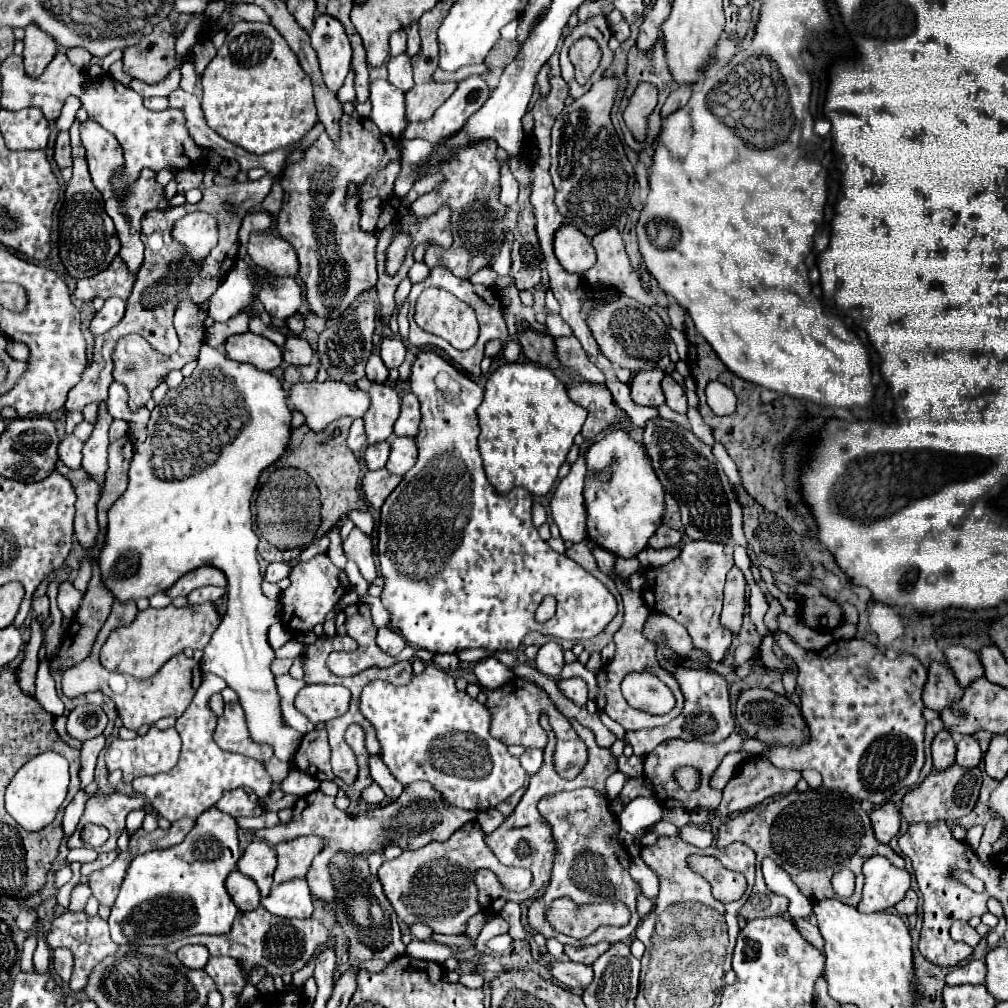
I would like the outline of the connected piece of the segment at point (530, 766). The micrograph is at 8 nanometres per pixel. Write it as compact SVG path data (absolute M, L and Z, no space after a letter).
M526 749L520 755L520 763L522 763L522 767L526 769L528 775L534 775L540 769L540 765L542 765L542 751L538 751L538 749Z

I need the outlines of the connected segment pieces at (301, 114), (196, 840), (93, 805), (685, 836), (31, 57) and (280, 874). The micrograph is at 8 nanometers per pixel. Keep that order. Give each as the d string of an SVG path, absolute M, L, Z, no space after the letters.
M238 21L228 31L224 45L218 49L216 57L202 73L200 83L204 89L202 111L208 125L226 141L256 155L296 145L318 121L314 111L314 93L310 77L302 71L296 55L292 53L284 37L270 23Z
M214 807L204 811L182 843L132 859L108 919L112 941L118 945L168 945L188 935L228 933L238 909L224 881L236 869L238 859L236 819Z
M112 791L112 793L106 793L106 795L98 795L98 793L92 795L86 801L86 809L84 809L84 815L82 815L82 819L78 823L76 833L70 835L68 841L66 841L68 849L82 847L82 841L80 841L82 827L86 823L96 823L96 825L104 825L110 831L108 841L98 849L98 853L114 851L116 849L116 839L118 839L118 835L124 829L126 815L132 809L138 809L142 805L144 805L144 801L136 801L134 797L130 797L130 795L122 793L122 791Z
M687 824L680 828L679 835L686 843L701 849L711 846L715 840L715 835L710 830L699 828L692 824Z
M30 23L26 27L26 37L24 37L24 65L26 73L30 77L42 75L46 65L54 59L56 55L56 41L46 35L36 23Z
M314 835L298 837L286 843L278 843L274 851L278 855L274 883L284 883L296 877L306 877L314 855L320 851L320 839Z

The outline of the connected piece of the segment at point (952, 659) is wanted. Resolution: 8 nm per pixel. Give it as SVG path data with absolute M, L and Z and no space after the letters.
M952 645L952 647L944 649L944 653L946 653L948 665L954 671L960 687L966 689L974 679L984 677L984 667L982 667L980 655L976 651L970 651L960 645Z

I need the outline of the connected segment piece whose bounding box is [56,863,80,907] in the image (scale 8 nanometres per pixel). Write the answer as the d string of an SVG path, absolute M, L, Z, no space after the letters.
M72 863L70 865L72 867L72 879L58 891L58 897L56 897L56 901L60 903L60 905L68 905L68 901L70 901L70 891L80 883L80 863Z

